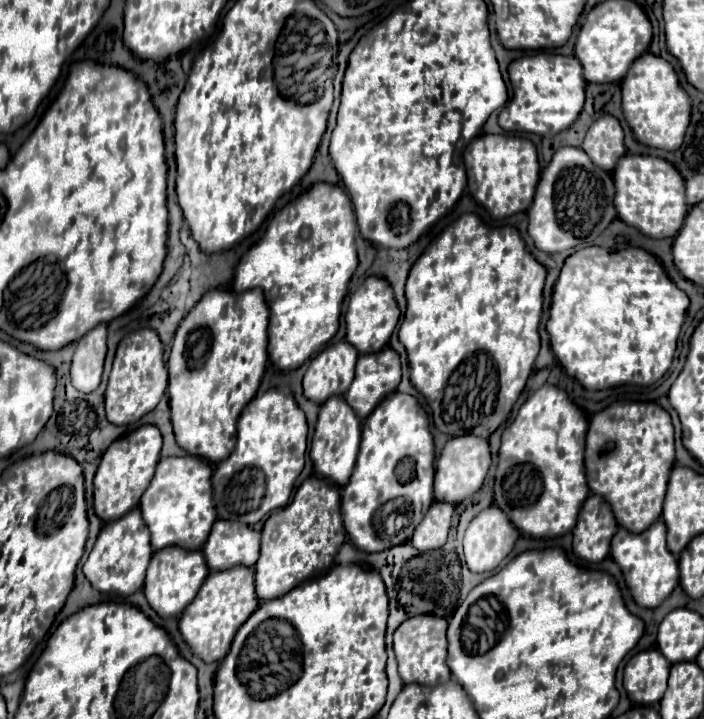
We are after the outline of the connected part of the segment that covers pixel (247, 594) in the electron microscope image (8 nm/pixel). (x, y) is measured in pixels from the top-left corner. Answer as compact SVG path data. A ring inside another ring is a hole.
M234 566L230 570L210 572L196 594L196 600L192 600L192 604L188 604L184 610L180 618L180 632L196 656L200 656L204 662L220 662L228 654L238 628L248 620L258 604L252 568Z

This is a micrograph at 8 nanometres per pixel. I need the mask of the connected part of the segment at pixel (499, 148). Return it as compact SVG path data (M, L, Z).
M480 134L464 152L463 161L468 190L492 218L500 220L530 208L540 178L540 164L536 148L528 138Z

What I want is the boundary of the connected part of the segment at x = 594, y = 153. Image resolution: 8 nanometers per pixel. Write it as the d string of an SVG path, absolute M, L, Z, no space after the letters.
M602 116L598 118L582 144L582 150L590 156L592 164L596 164L598 168L612 172L618 158L622 158L626 154L626 146L624 146L624 132L620 122L614 116Z

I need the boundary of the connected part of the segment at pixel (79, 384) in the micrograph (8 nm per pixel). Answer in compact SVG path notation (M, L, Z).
M98 324L76 344L72 360L72 384L80 392L94 392L100 386L106 358L106 324Z

